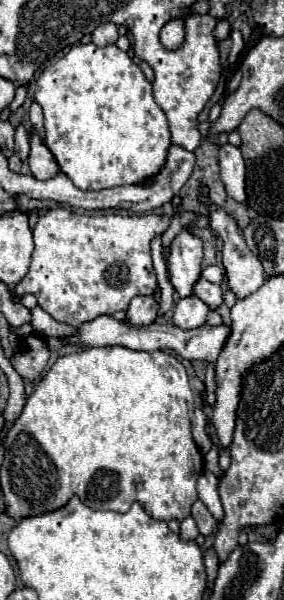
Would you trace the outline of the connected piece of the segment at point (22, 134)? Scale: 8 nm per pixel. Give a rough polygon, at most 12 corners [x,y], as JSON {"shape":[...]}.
{"shape":[[24,124],[16,128],[16,152],[26,160],[30,152],[30,132]]}

